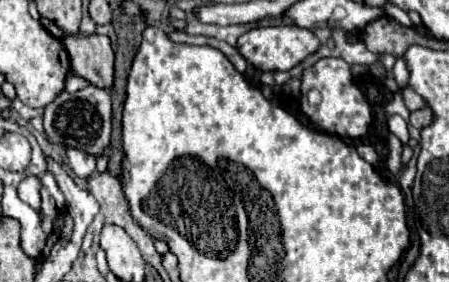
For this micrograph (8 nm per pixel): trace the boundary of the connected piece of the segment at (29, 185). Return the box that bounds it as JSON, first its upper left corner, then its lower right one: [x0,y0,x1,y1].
[17,176,40,212]

